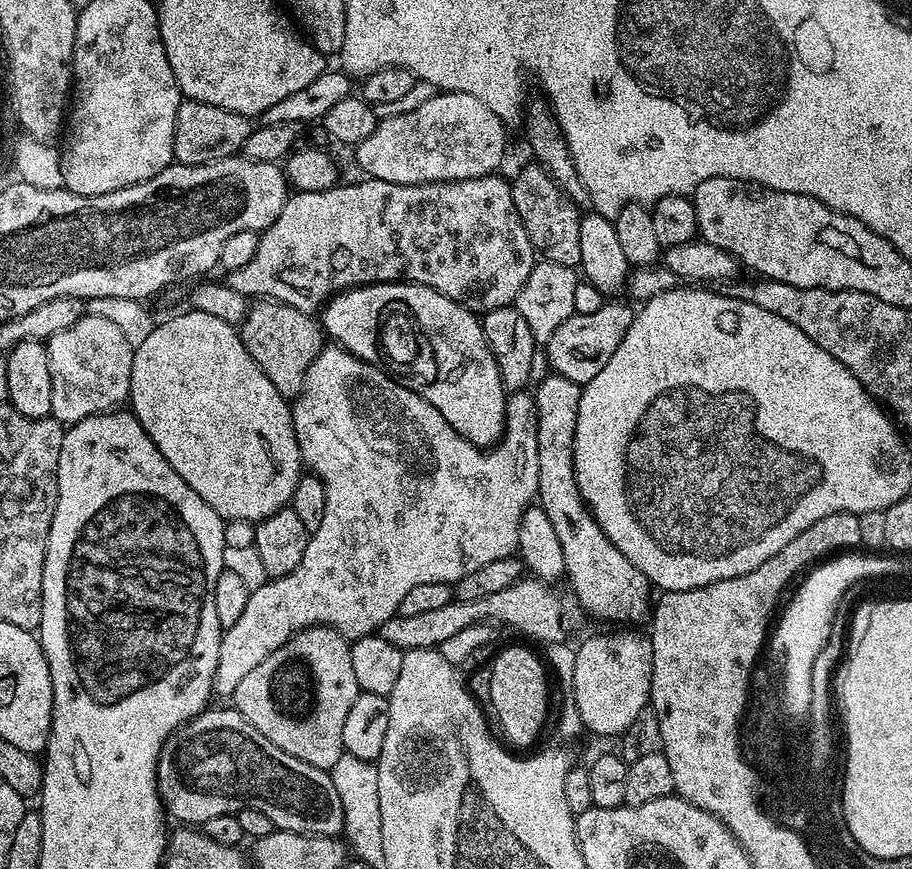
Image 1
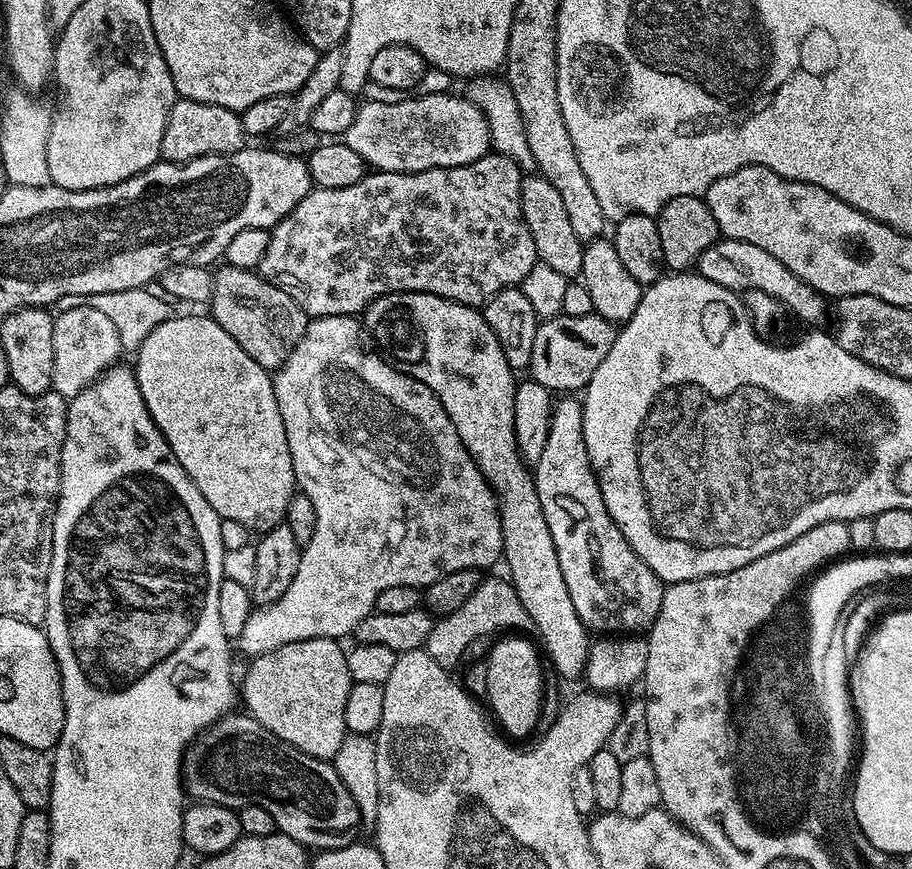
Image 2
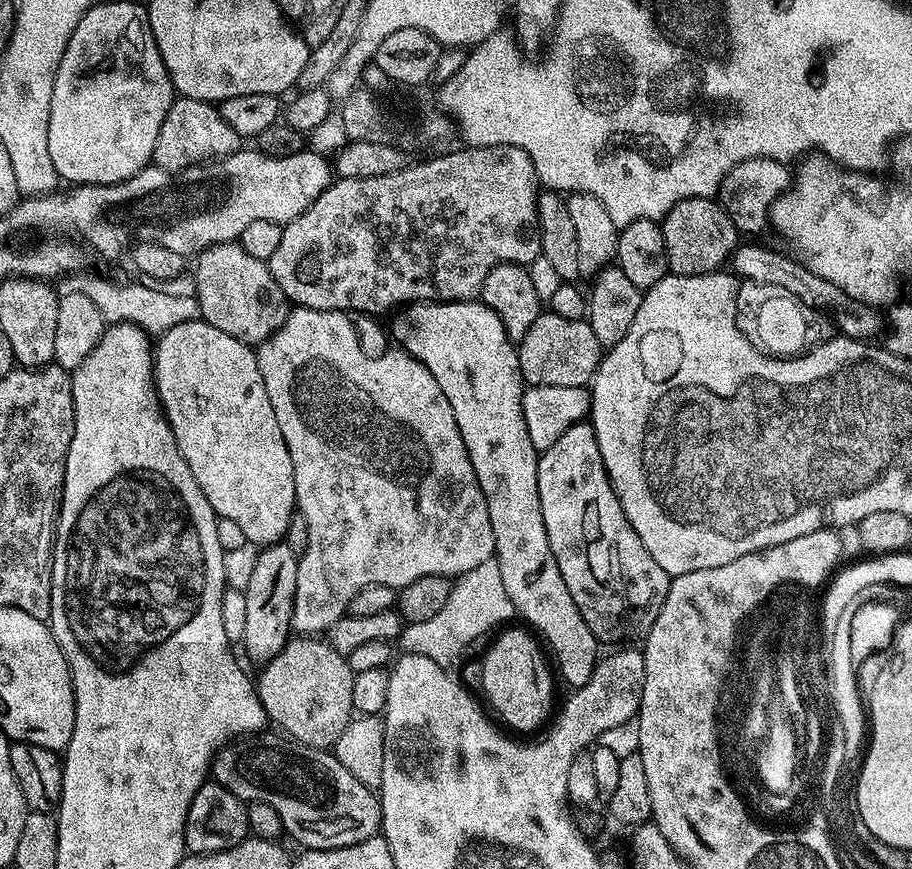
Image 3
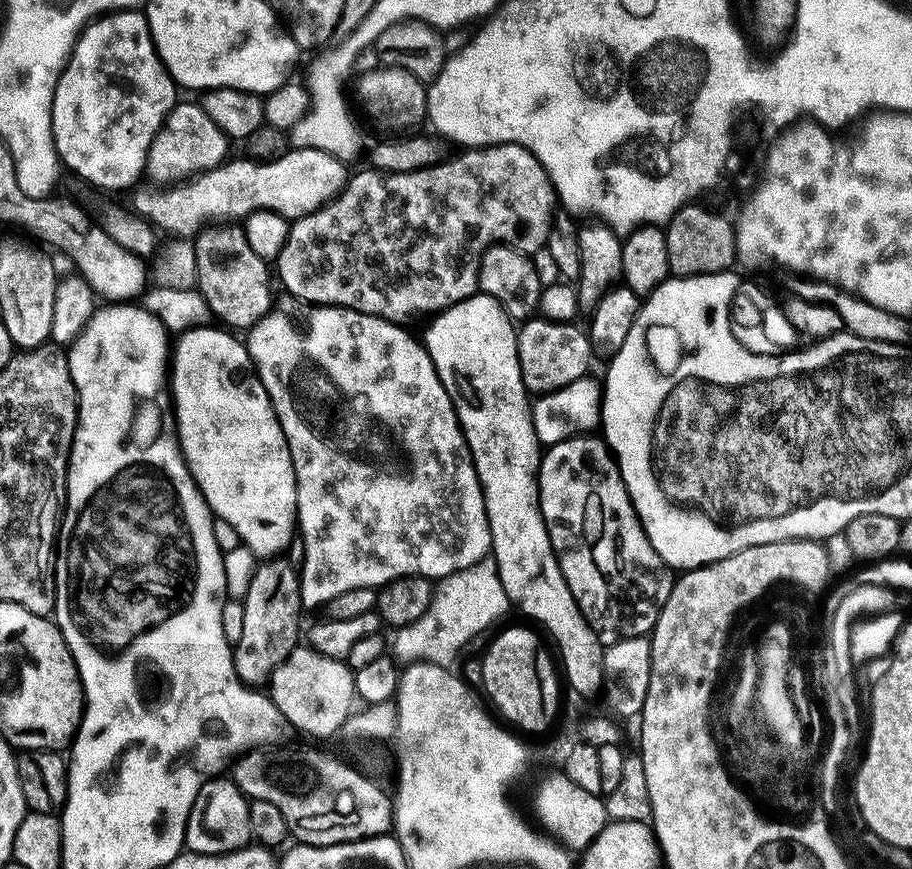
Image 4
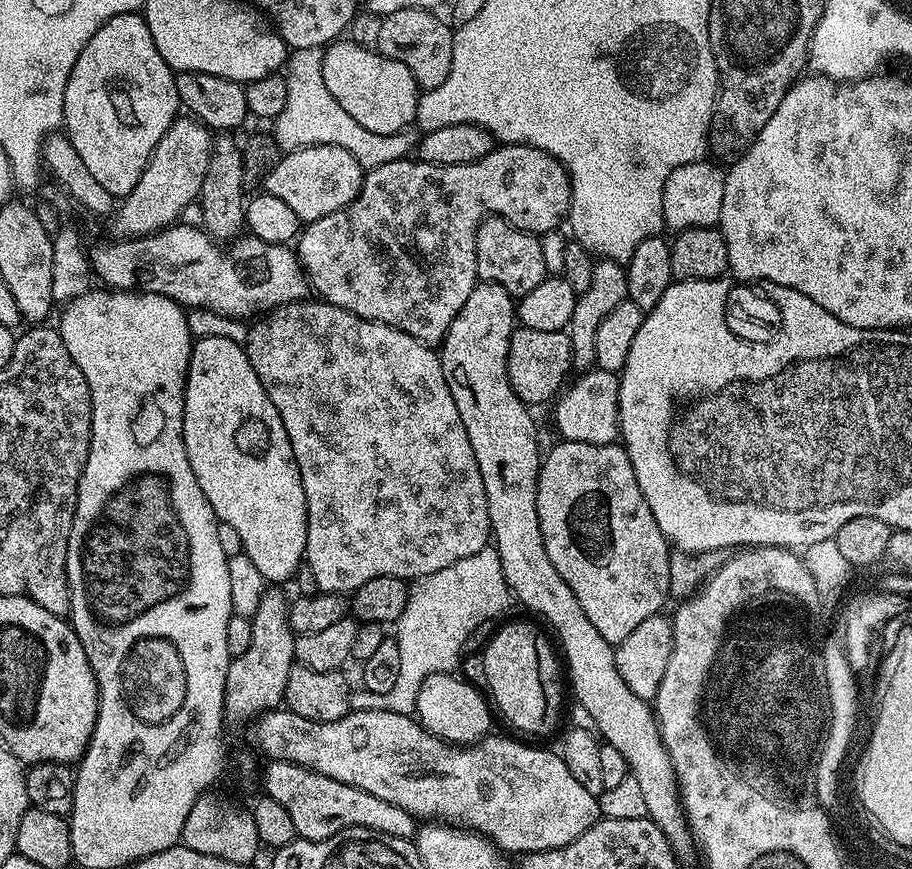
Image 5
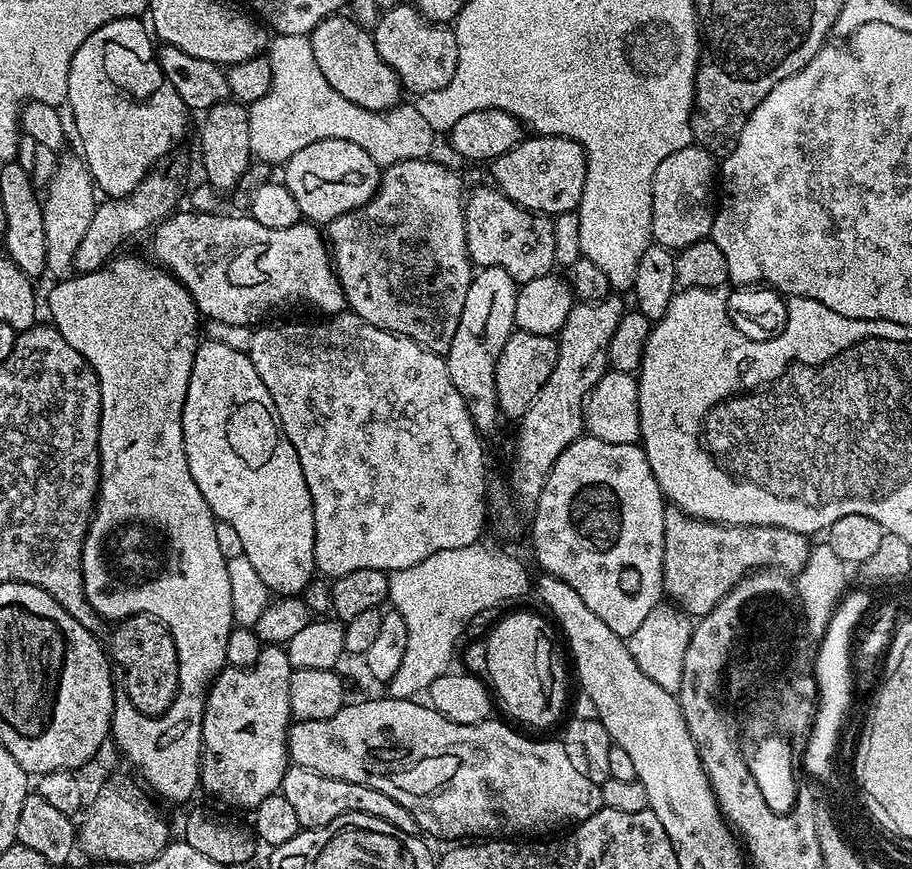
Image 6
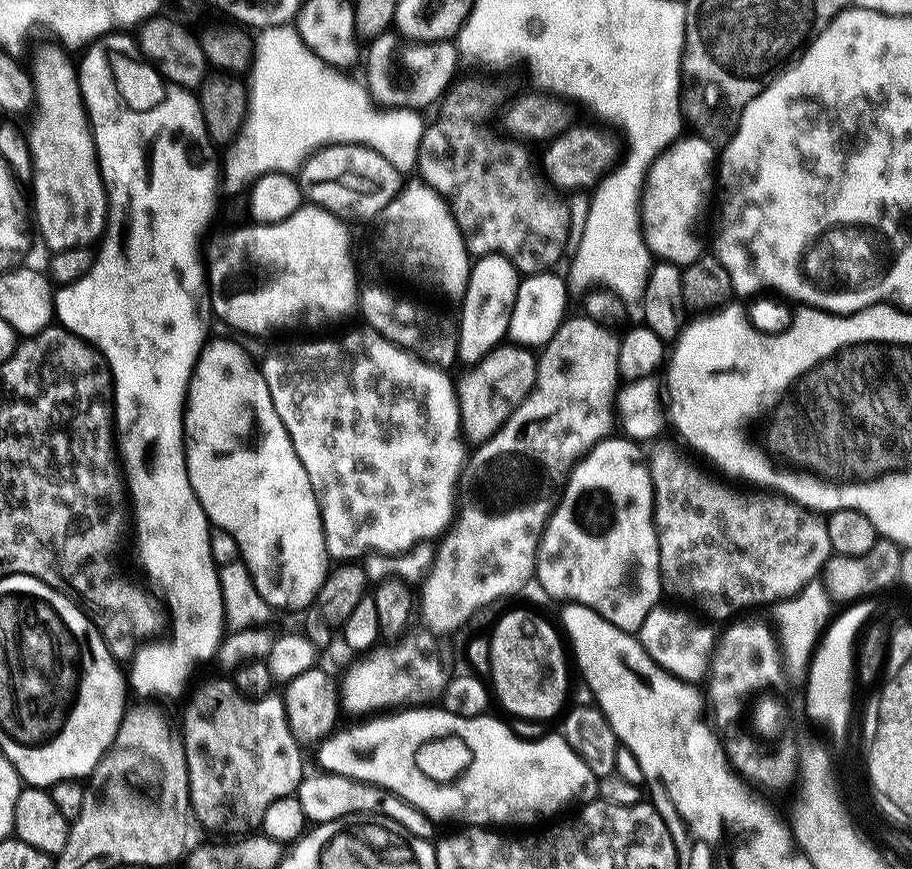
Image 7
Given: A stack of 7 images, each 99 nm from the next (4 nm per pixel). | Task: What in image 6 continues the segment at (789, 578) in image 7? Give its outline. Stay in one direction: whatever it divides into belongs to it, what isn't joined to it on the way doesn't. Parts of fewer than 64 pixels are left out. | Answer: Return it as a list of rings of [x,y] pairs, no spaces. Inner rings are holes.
[[[679,510],[664,513],[664,591],[667,599],[693,618],[715,613],[733,586],[750,570],[797,574],[807,564],[809,537],[785,528],[741,528],[711,524]]]

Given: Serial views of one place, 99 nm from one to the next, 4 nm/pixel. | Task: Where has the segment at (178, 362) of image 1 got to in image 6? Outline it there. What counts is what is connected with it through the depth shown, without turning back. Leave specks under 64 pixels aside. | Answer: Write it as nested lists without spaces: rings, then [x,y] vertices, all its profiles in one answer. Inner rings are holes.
[[[209,339],[197,347],[186,390],[182,430],[190,474],[198,490],[202,490],[202,498],[206,498],[217,520],[234,526],[242,541],[243,559],[256,571],[259,583],[268,592],[277,592],[274,593],[277,597],[299,597],[316,572],[312,499],[298,454],[280,425],[274,398],[270,398],[270,390],[258,378],[258,370],[254,370],[247,352],[232,350]]]

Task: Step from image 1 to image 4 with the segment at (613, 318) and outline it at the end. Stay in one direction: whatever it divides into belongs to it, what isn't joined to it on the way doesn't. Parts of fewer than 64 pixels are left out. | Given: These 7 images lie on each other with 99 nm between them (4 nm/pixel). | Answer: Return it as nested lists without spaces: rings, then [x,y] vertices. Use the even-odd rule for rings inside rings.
[[[528,318],[519,325],[516,333],[516,349],[522,382],[529,393],[547,394],[565,388],[570,382],[583,380],[589,375],[588,363],[594,360],[592,342],[585,329],[575,328],[572,322]]]

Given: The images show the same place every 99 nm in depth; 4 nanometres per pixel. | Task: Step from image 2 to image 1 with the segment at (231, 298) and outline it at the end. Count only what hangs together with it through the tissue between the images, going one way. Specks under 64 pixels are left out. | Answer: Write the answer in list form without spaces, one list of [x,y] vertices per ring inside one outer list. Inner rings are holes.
[[[260,298],[249,307],[238,331],[250,358],[254,358],[254,362],[262,366],[262,374],[274,382],[274,390],[286,398],[299,396],[306,370],[310,370],[310,362],[318,358],[320,349],[326,344],[326,336],[317,317],[302,310],[294,310],[288,304]]]

